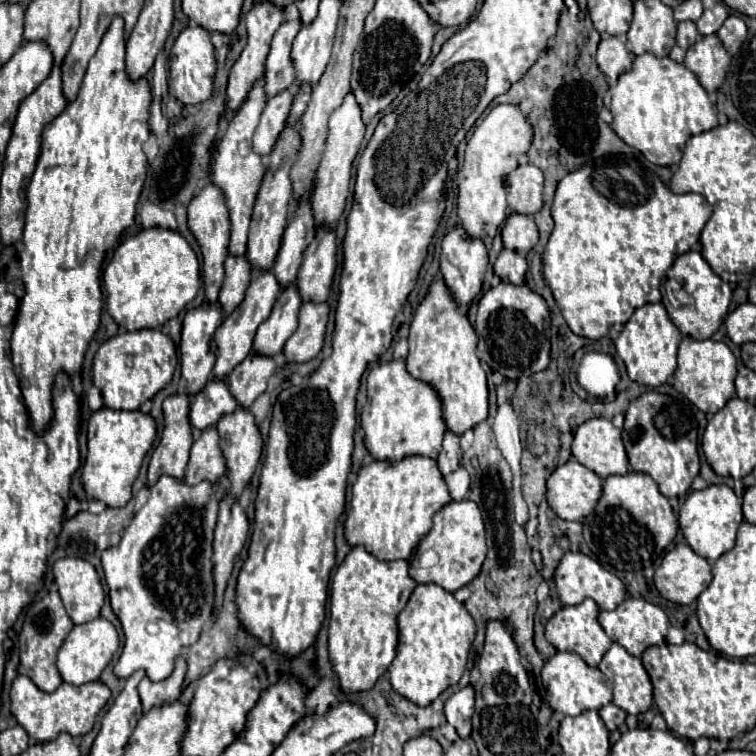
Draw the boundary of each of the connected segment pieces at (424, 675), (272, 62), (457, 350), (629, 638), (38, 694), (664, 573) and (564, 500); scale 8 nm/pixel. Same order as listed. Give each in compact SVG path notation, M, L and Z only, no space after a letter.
M419 584L413 590L407 606L399 612L397 626L399 626L399 646L397 656L389 666L391 686L399 696L405 696L409 702L417 706L429 706L445 688L457 684L459 678L463 676L467 656L475 638L475 622L471 614L465 610L465 606L457 602L451 592L445 592L437 584Z
M291 20L291 22L283 22L273 36L271 50L265 60L265 94L267 94L267 98L281 94L283 90L287 90L287 86L293 86L293 82L295 82L295 72L293 72L289 52L291 52L291 44L299 30L301 30L301 22Z
M437 276L435 282L429 286L429 294L425 296L425 300L421 302L421 306L417 308L413 316L411 332L409 332L409 356L405 358L405 364L407 364L407 372L413 378L429 384L439 394L447 430L457 436L461 436L465 430L475 428L477 424L487 420L487 378L475 354L475 346L477 346L477 336L475 336L473 326L469 324L467 316L459 314L457 304L453 302L443 278Z
M627 598L615 610L601 612L599 614L599 624L603 626L605 634L613 642L621 644L629 654L639 658L649 646L659 646L659 644L665 642L665 634L667 634L667 628L669 628L669 618L665 616L665 612L659 606L655 606L651 602L645 602L641 598Z
M17 676L9 692L11 714L15 716L19 726L25 728L25 732L29 734L29 744L55 740L61 732L71 734L73 738L85 736L93 728L97 714L101 712L101 708L107 704L109 698L111 698L111 690L99 680L83 686L71 686L63 682L55 692L47 694L41 692L27 676Z
M677 544L669 550L655 570L655 588L675 604L691 604L711 584L711 566L697 556L687 544Z
M575 458L559 466L547 480L547 502L563 520L583 520L601 496L603 480Z

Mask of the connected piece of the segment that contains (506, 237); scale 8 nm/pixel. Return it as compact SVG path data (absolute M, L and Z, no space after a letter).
M511 214L501 230L503 246L519 254L527 254L539 240L537 224L525 214Z

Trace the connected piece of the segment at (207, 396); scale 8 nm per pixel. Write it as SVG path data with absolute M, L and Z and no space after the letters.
M209 382L199 394L193 396L189 408L189 422L195 430L203 432L215 426L221 416L237 410L237 402L229 392L227 382Z

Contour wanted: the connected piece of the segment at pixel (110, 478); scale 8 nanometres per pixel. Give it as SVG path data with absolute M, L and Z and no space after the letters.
M101 408L93 412L87 430L89 452L81 472L81 484L85 488L85 494L93 500L105 502L109 508L125 506L131 498L133 480L139 474L139 468L155 440L155 434L157 434L155 420L139 410L125 412L125 410Z

